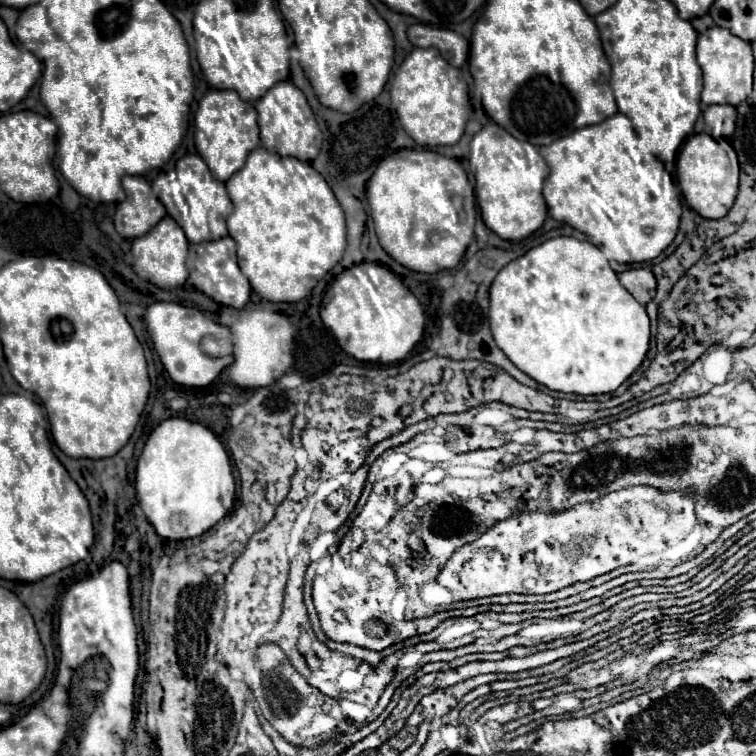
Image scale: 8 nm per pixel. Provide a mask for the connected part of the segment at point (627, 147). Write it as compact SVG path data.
M618 112L600 124L578 128L572 134L542 146L540 154L550 168L550 176L544 182L544 200L548 204L548 214L554 220L566 222L588 234L596 244L610 250L620 264L654 260L672 244L682 214L678 189L665 170L664 163L638 138L632 122L624 114Z

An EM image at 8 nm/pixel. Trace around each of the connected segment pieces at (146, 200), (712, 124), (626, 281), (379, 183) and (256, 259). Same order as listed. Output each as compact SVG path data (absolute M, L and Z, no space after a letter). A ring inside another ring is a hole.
M124 176L122 186L126 200L116 206L114 224L122 238L144 236L162 216L166 216L164 204L152 194L150 184L142 176Z
M712 104L706 106L704 112L704 122L710 128L712 138L722 140L728 138L734 132L734 122L736 122L736 108L730 104Z
M632 268L620 274L620 284L640 302L648 304L656 294L656 276L650 268Z
M398 150L378 164L372 178L368 180L366 194L382 248L398 264L414 272L434 274L438 270L454 268L464 256L468 244L474 240L477 216L474 188L456 158L446 158L432 150Z
M266 148L250 152L242 170L226 182L234 212L228 216L228 232L238 246L238 264L250 280L252 290L268 302L300 302L310 294L318 280L322 280L342 258L346 248L346 220L344 212L326 184L326 180L298 158L282 158Z

